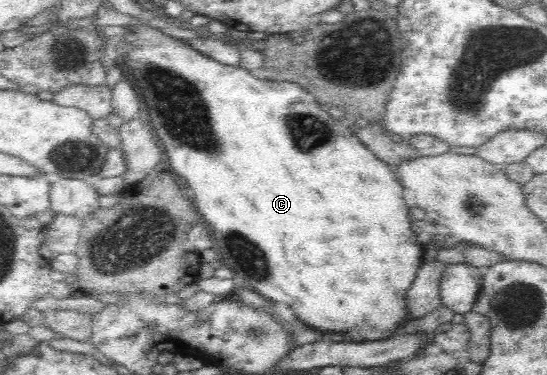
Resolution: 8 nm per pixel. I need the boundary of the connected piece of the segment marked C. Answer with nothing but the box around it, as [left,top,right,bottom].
[120,24,423,340]

